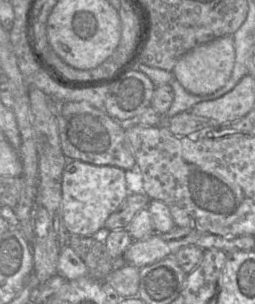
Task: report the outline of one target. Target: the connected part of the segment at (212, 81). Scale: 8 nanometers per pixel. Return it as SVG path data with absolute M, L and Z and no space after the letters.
M223 36L196 46L182 55L172 73L174 78L191 94L205 96L222 88L231 77L235 64L233 37Z

